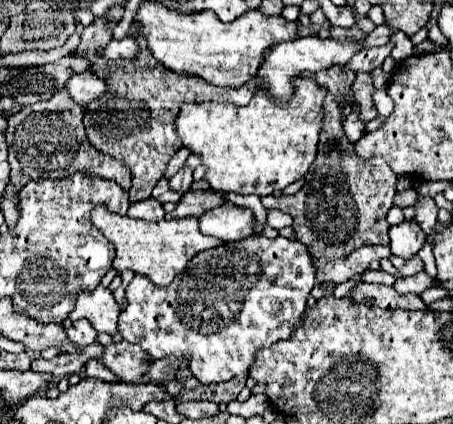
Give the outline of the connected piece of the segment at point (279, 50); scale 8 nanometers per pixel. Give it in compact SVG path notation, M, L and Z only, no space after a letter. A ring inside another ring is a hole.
M310 34L310 36L302 36L298 40L290 40L290 42L282 42L278 44L272 54L264 60L262 68L260 68L260 82L266 84L272 90L272 96L276 100L288 100L292 96L292 84L290 80L294 76L300 76L302 72L318 72L322 68L330 68L334 64L338 66L346 66L354 54L360 52L360 40L338 40L338 38L326 38L322 40L318 34Z

